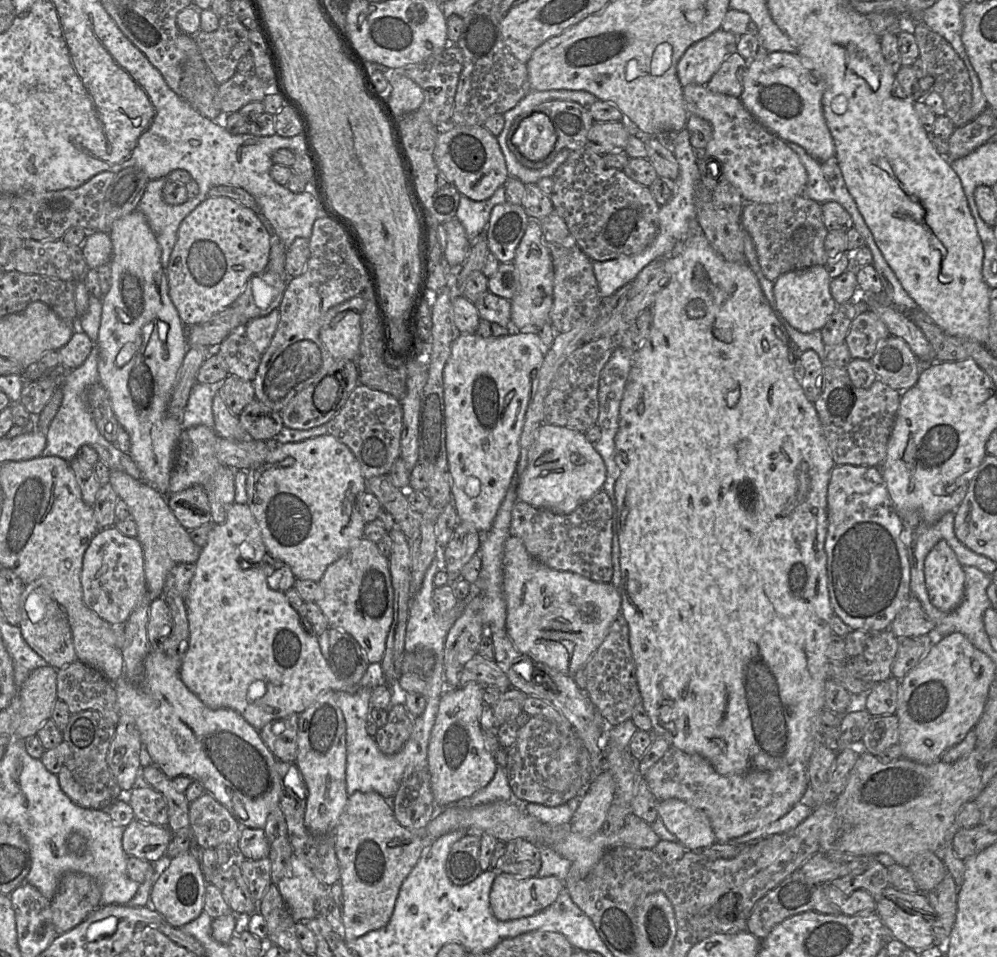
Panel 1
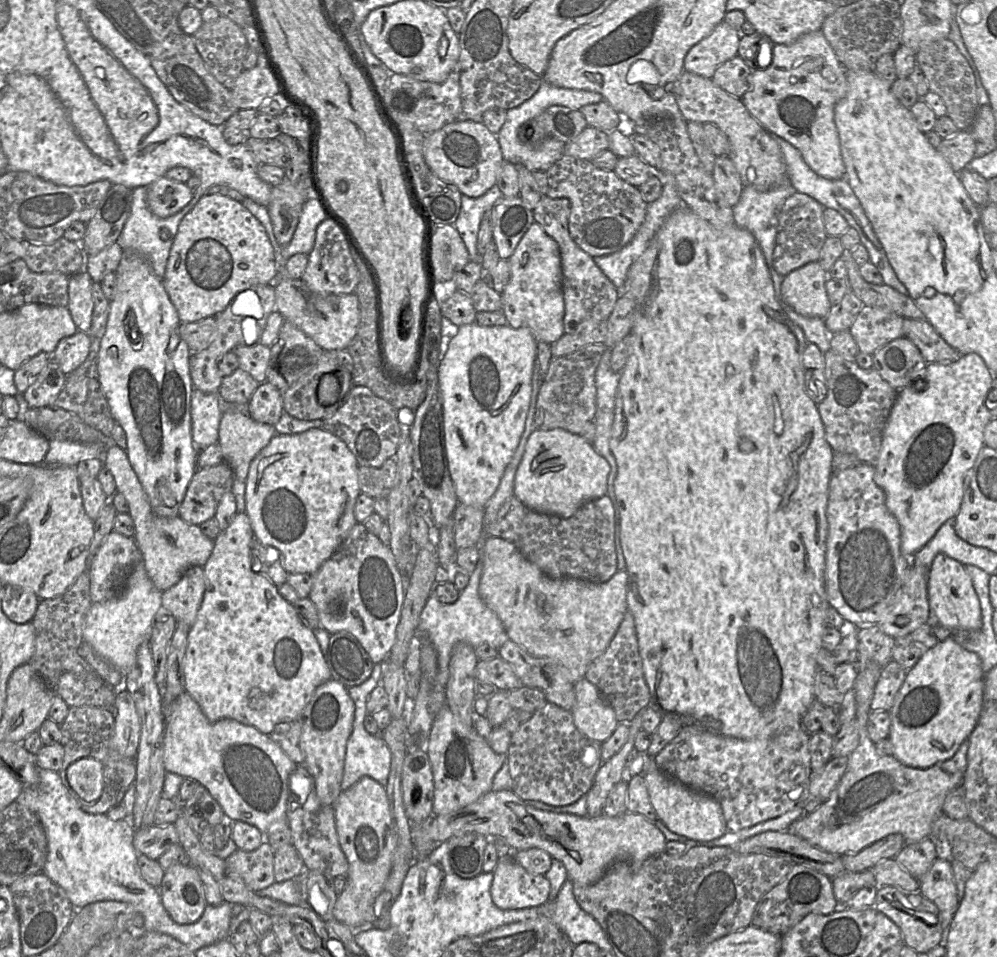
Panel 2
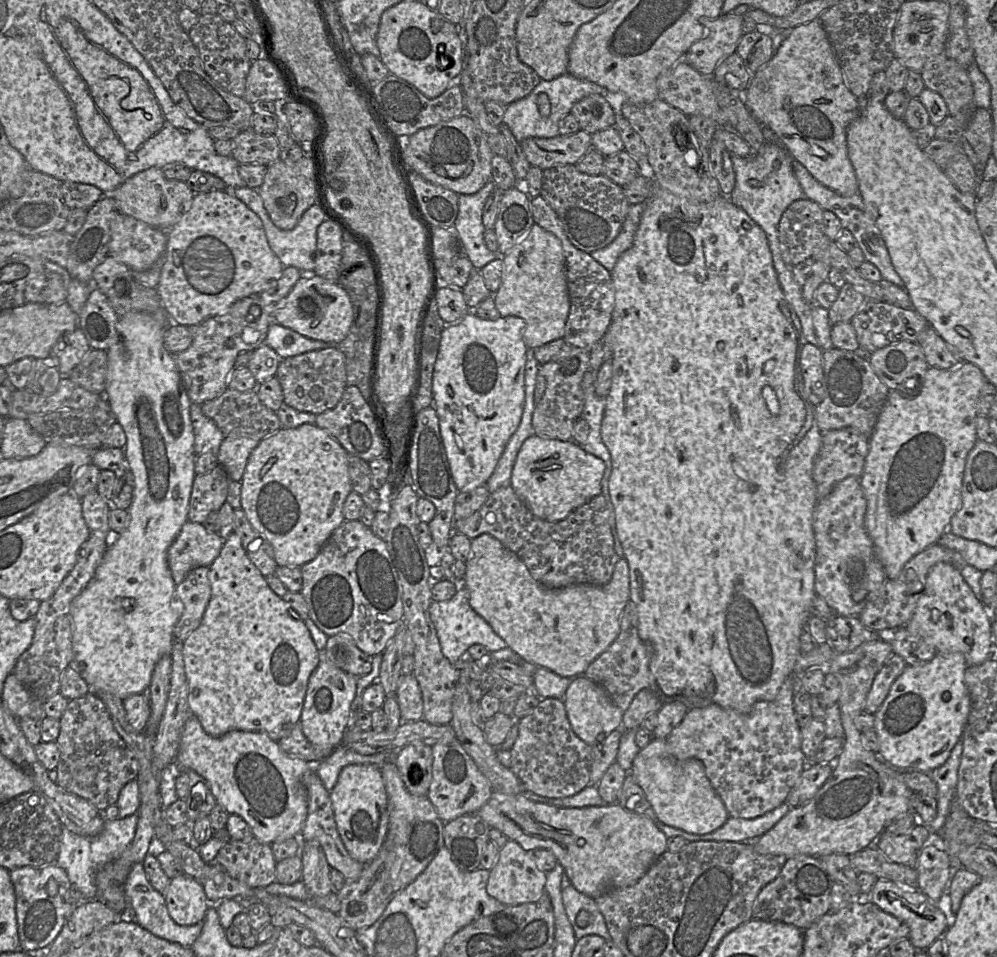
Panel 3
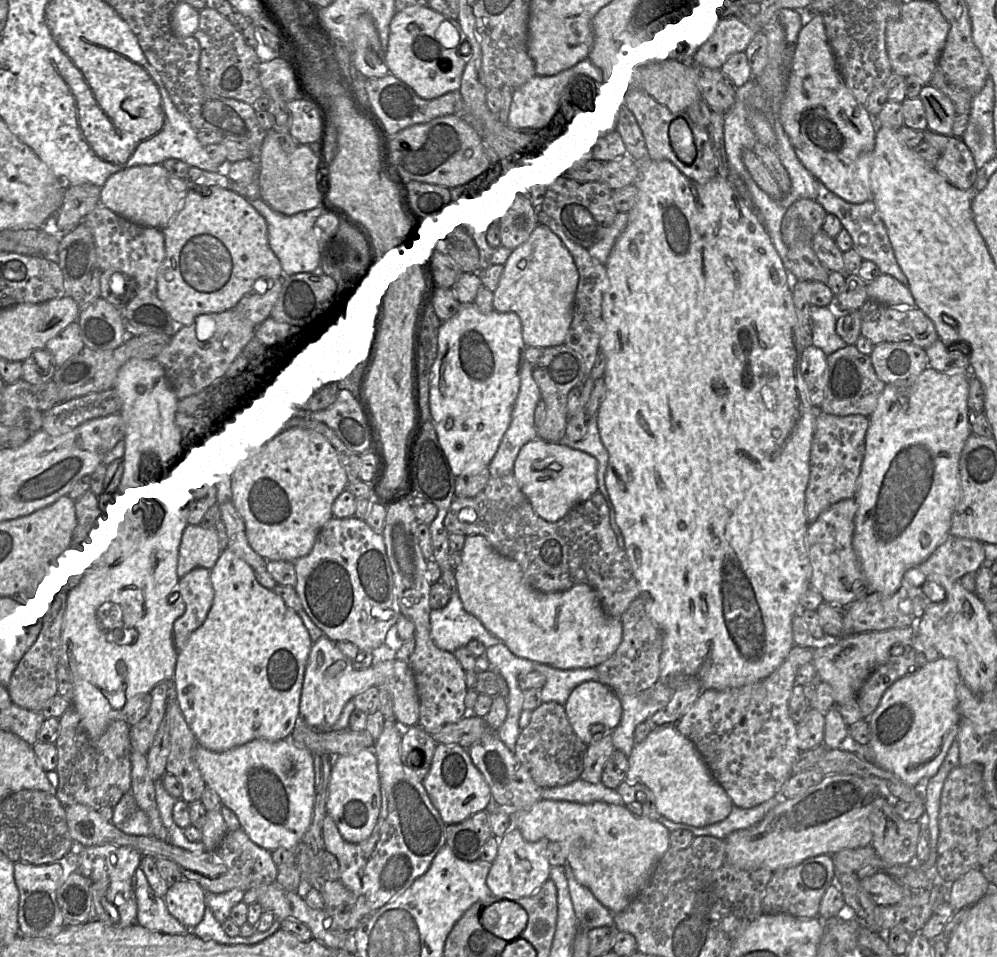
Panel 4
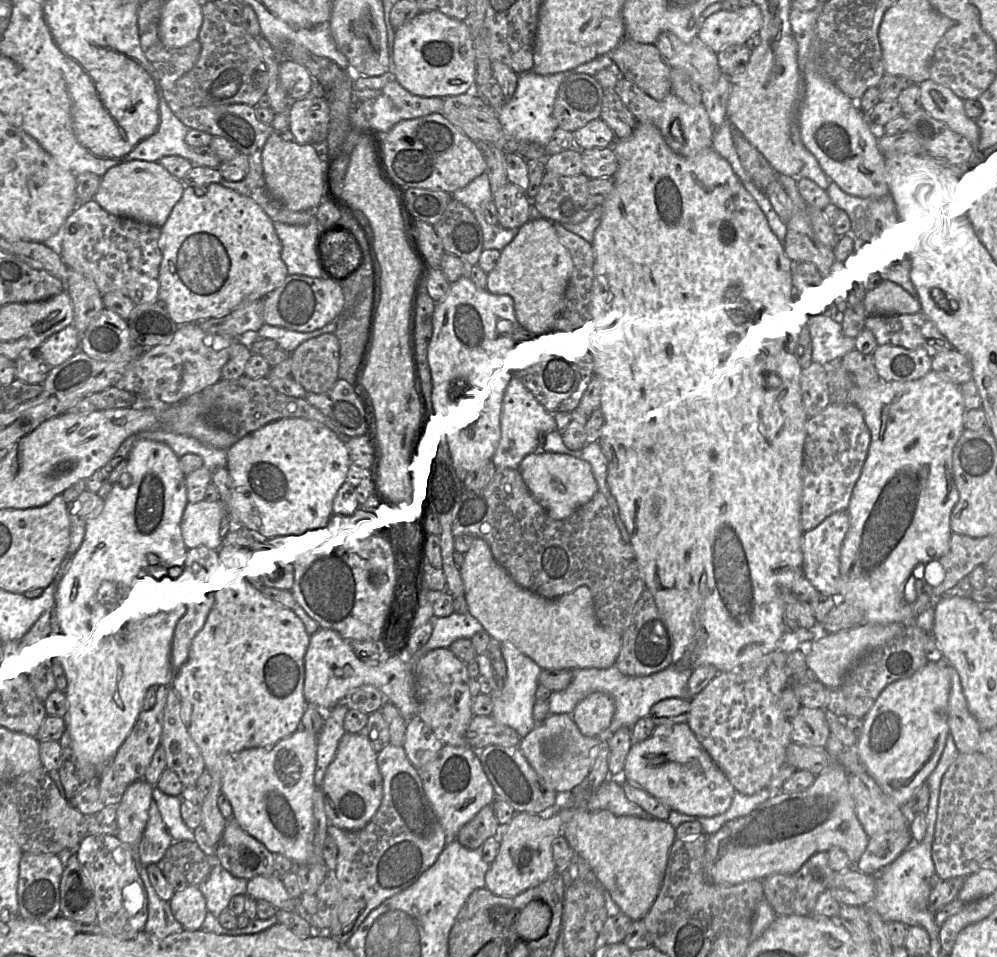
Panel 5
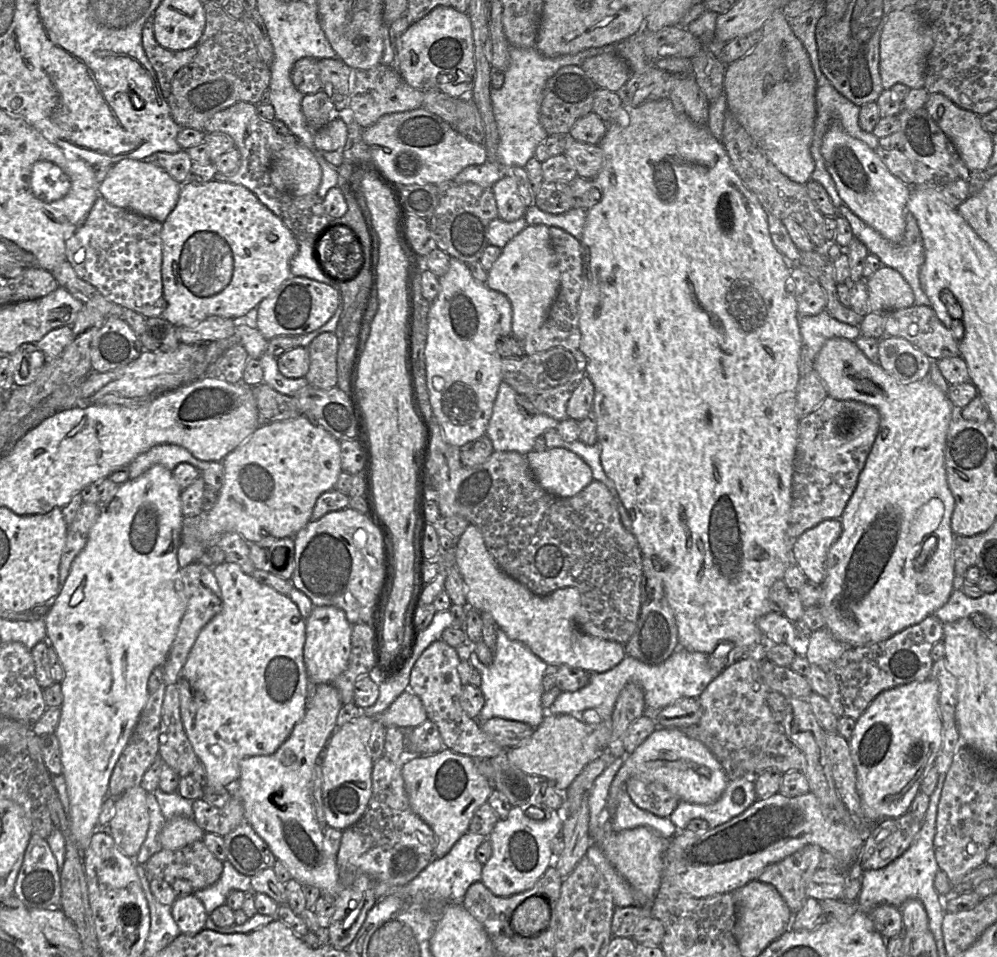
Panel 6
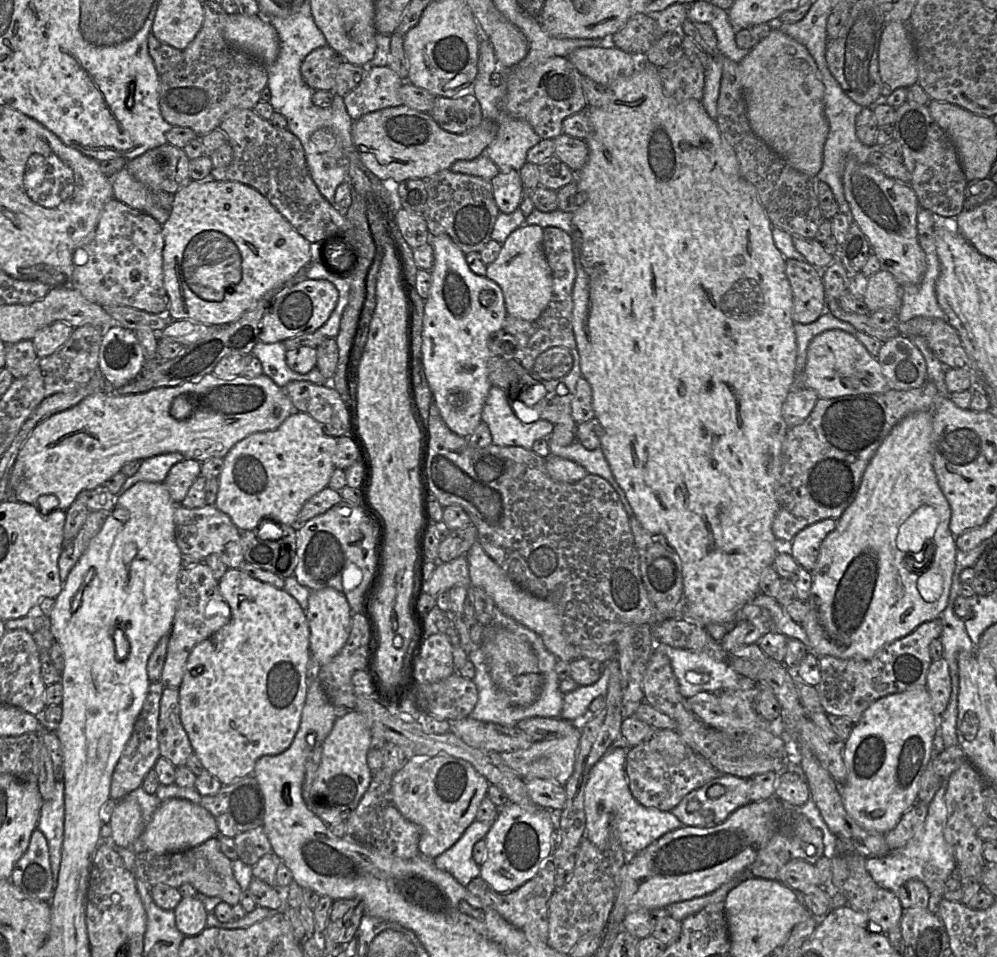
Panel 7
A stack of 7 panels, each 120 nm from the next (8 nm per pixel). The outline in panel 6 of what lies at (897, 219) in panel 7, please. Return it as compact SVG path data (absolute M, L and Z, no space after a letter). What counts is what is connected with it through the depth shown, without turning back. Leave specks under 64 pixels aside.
M833 121L824 134L821 154L844 204L883 237L900 242L905 233L906 204L912 187L892 175L876 152L846 133L838 121Z

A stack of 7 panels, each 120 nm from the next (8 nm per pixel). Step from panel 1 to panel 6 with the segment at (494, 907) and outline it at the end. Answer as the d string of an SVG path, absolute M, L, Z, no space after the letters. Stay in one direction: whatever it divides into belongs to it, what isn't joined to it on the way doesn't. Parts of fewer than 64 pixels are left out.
M511 807L507 818L498 819L488 836L492 854L483 865L481 875L481 882L495 896L508 897L532 888L546 869L553 864L551 840L560 833L566 819L562 809L559 808L557 811L550 808L546 808L543 812L535 807L527 810Z

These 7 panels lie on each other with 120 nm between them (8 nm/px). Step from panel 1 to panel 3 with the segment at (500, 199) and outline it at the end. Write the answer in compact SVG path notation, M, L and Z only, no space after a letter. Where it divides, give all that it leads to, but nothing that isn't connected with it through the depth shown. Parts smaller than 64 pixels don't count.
M492 180L475 194L458 195L458 215L454 227L463 244L464 255L477 270L502 256L500 251L490 251L484 242L486 229L482 222L483 209L495 187L496 184Z

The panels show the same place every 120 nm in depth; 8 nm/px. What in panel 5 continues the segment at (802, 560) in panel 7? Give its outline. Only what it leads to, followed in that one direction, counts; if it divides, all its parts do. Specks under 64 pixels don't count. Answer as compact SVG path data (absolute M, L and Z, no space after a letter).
M847 510L838 511L814 528L805 531L802 536L803 574L816 590L828 596L839 597L840 550L849 524Z

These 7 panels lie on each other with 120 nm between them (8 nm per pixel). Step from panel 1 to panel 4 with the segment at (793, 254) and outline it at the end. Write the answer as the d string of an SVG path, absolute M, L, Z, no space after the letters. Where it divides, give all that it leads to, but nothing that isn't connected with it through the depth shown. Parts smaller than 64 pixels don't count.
M803 198L790 205L781 223L781 238L787 248L797 242L812 242L826 215L816 200Z

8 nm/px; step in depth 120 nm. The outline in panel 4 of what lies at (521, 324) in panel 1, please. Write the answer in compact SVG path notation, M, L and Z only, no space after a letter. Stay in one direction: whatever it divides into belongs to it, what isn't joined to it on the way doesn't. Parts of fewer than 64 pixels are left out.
M537 219L518 240L508 245L497 283L490 288L493 309L511 310L519 316L526 347L564 344L573 318L577 285L577 270L570 253L551 229Z

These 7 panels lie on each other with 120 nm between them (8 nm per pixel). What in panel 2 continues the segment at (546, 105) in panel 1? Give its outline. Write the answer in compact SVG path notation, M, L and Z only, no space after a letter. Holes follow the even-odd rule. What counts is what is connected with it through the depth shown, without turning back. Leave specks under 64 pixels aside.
M550 106L541 114L519 128L519 138L522 142L541 143L544 139L557 139L565 144L575 139L586 127L587 121L580 110L564 106ZM526 128L533 128L533 135L527 139Z

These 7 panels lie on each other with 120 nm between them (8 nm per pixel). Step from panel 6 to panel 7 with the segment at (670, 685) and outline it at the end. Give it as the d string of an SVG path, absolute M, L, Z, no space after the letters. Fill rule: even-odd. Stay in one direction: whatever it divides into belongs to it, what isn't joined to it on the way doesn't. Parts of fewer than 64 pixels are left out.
M656 644L656 650L670 659L679 692L685 698L700 692L720 692L741 684L741 677L725 661L718 661L705 652ZM603 666L600 678L590 686L579 686L574 691L565 694L560 718L569 722L580 722L589 705L599 696L606 696L610 673Z

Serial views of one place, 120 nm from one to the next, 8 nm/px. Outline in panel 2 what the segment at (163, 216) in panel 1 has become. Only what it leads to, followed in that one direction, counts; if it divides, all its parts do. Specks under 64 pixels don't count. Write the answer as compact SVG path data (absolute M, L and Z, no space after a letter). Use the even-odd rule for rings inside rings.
M139 186L133 190L131 212L117 242L119 243L119 246L123 249L123 251L133 250L145 257L147 261L151 264L155 274L159 278L163 279L170 250L174 238L177 234L179 224L183 217L188 212L190 212L192 208L196 205L196 203L200 200L200 194L194 193L190 203L183 209L181 209L178 213L167 218L160 218L152 213L148 207L147 187L148 186ZM164 227L168 228L170 231L170 237L167 240L162 240L160 238L160 230Z

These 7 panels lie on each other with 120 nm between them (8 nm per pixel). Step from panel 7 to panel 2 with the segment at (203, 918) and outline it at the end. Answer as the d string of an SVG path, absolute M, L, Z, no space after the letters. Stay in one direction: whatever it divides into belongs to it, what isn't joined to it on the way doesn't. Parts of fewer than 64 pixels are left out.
M191 864L166 869L158 891L164 909L177 924L195 923L207 906L197 868Z

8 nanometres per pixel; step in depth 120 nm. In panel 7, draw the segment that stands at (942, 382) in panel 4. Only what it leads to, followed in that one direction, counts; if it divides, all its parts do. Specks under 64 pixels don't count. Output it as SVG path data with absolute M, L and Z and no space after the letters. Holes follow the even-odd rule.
M840 329L824 331L811 340L805 375L807 388L813 389L824 399L883 393L890 389L877 357L872 356L854 335ZM932 411L910 414L896 424L880 444L867 465L853 502L836 520L835 529L822 541L816 564L810 572L812 586L807 599L807 614L799 624L810 641L810 653L817 657L870 659L886 645L905 637L927 621L940 618L948 604L956 564L955 537L949 530L951 508L943 495L933 468ZM921 505L933 507L939 517L931 561L912 572L903 565L906 555L922 561L923 551L906 554L896 547L901 524Z

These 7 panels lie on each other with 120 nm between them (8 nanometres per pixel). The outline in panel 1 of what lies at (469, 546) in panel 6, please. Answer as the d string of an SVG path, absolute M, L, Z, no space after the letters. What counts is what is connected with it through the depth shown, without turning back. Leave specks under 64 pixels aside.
M510 536L504 546L503 591L507 605L506 630L517 650L571 677L584 668L621 613L621 593L611 582L595 582L576 573L551 569L532 557L516 536Z

